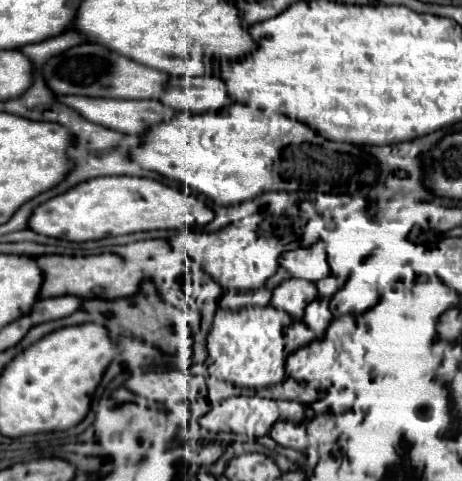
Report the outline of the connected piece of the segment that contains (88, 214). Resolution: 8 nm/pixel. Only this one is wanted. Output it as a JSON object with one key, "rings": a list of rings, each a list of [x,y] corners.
{"rings":[[[118,176],[86,180],[84,184],[46,200],[34,208],[28,228],[50,238],[86,242],[144,230],[180,230],[186,226],[204,226],[212,218],[214,212],[192,194],[188,196],[150,178]]]}

